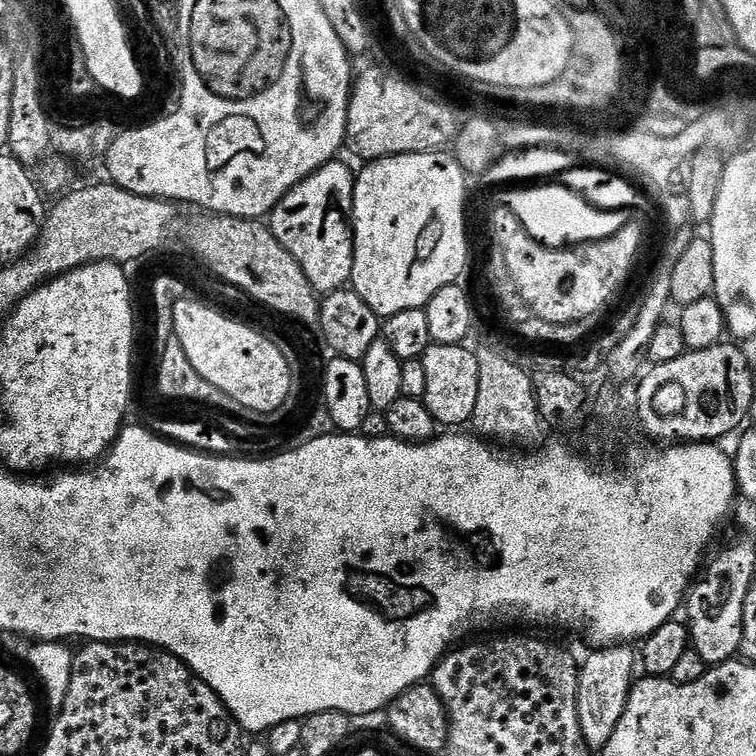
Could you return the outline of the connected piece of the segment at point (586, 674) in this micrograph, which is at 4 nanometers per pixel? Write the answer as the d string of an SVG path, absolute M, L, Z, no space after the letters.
M613 646L593 651L579 665L578 678L578 722L582 726L582 734L589 749L599 750L610 742L610 734L618 730L618 722L622 722L622 714L626 710L628 695L634 683L632 671L637 671L638 656L628 646Z

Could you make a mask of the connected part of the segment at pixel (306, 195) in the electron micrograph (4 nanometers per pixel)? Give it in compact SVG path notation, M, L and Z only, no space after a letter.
M341 162L324 164L314 174L294 186L270 213L274 238L300 263L317 293L337 292L351 281L354 266L352 245L352 199L356 176Z

